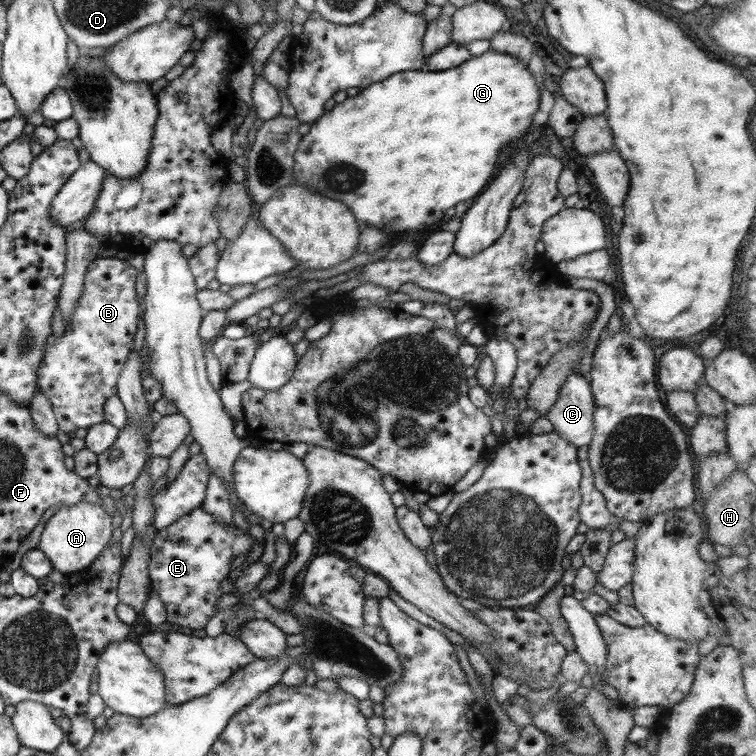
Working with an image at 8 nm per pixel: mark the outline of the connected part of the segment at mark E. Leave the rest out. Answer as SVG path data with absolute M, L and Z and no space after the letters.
M199 506L156 531L151 540L148 580L166 607L167 623L192 630L205 628L206 622L215 614L220 583L228 578L230 571L229 562L235 556L247 554L256 542L249 533L243 533L234 525L213 520L215 517Z

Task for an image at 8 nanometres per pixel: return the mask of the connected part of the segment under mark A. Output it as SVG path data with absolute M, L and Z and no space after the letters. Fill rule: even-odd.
M79 501L69 507L59 506L48 515L35 548L43 552L53 565L53 570L58 570L64 577L95 561L111 538L111 517L97 504Z

